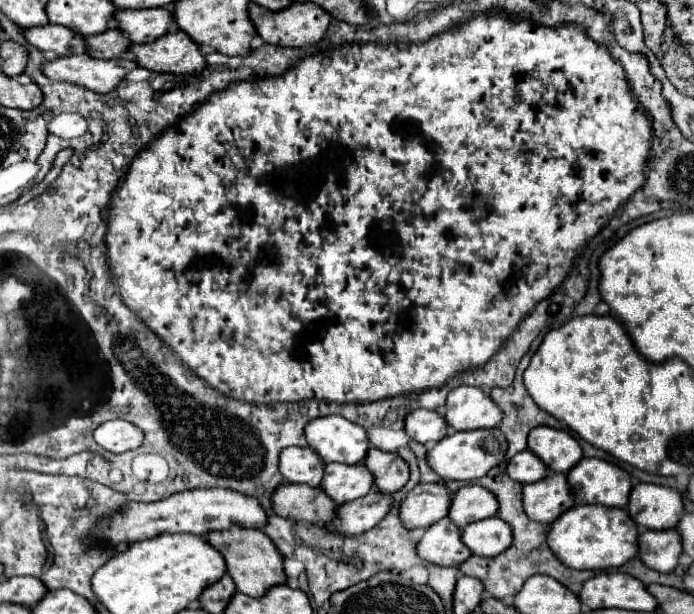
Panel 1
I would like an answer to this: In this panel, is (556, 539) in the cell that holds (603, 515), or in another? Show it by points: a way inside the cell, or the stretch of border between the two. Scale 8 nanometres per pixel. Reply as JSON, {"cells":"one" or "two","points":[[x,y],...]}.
{"cells":"one","points":[[580,512],[574,531]]}

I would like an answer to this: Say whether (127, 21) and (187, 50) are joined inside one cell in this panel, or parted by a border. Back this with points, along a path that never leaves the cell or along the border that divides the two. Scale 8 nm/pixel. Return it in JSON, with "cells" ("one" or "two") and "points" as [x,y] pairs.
{"cells":"two","points":[[131,43],[152,43],[154,42],[154,40],[157,40],[160,36],[167,34],[174,28]]}

